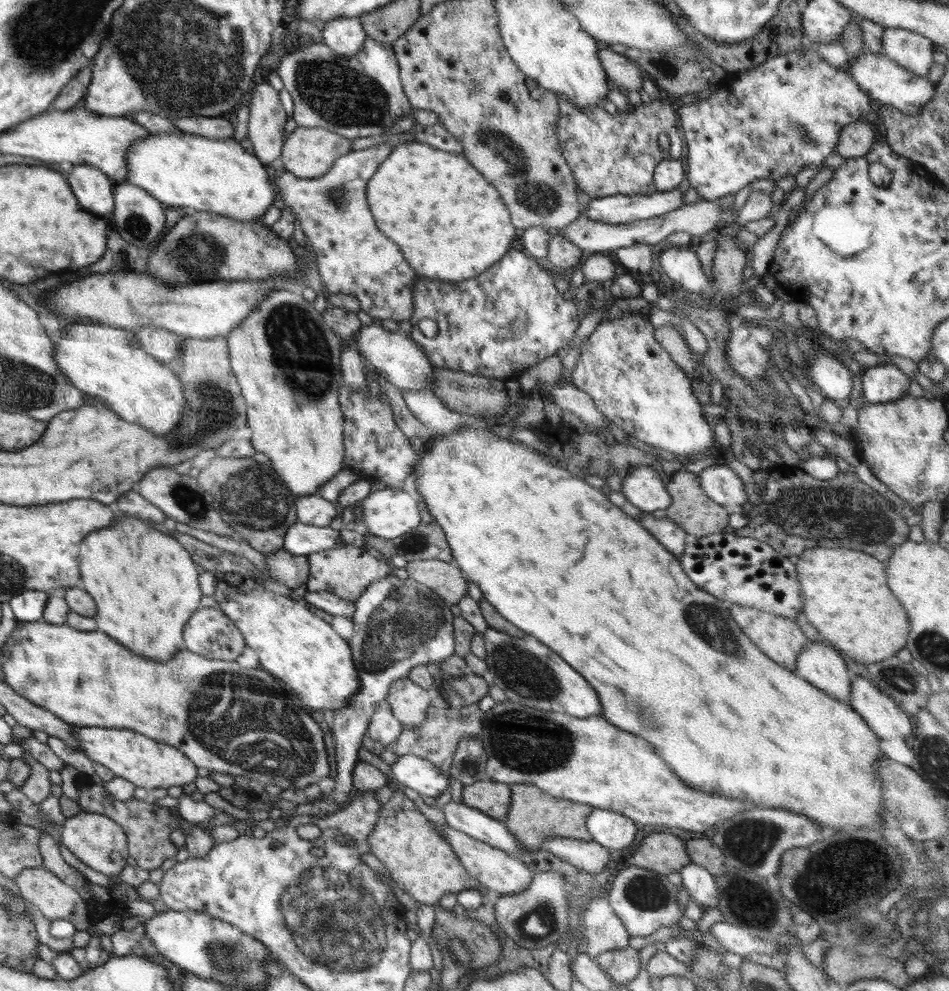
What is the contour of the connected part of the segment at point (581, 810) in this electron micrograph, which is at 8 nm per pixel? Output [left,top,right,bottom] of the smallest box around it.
[505,784,594,850]

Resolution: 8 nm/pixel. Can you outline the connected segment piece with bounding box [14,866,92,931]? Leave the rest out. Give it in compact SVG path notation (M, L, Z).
M44 866L36 868L25 868L15 876L14 882L22 896L38 907L48 920L68 920L74 924L77 931L86 930L91 927L90 911L86 900L74 887L68 886L63 879L49 871Z

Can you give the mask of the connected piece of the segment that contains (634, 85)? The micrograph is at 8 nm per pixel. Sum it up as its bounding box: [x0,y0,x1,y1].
[598,49,645,93]

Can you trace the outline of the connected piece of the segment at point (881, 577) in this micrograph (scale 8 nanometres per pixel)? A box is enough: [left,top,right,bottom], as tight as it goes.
[793,548,910,665]

